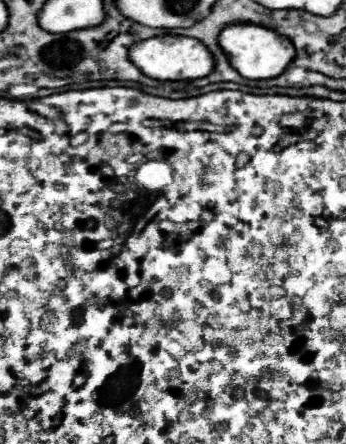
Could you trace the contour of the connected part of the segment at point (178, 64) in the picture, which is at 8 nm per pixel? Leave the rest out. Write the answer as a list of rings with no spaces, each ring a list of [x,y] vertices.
[[[167,33],[161,37],[149,37],[145,41],[133,43],[129,47],[129,59],[141,73],[159,81],[191,81],[207,77],[213,71],[213,57],[209,57],[205,45],[201,45],[201,41],[193,37],[183,37],[183,35]]]

